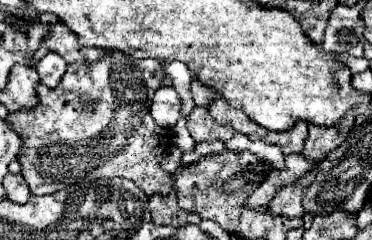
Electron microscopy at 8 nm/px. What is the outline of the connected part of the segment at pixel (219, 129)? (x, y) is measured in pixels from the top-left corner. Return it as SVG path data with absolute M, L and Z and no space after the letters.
M194 108L188 116L188 130L190 136L196 142L206 142L206 140L230 140L232 138L232 128L224 128L220 124L216 124L216 120L208 114L206 108Z

